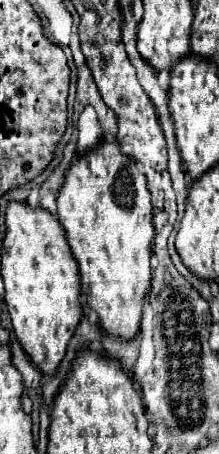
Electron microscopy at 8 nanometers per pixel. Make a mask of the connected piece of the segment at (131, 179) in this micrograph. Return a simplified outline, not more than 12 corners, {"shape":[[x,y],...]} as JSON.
{"shape":[[119,144],[77,156],[57,220],[111,338],[151,288],[153,206]]}

